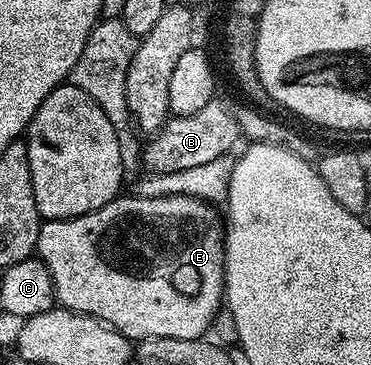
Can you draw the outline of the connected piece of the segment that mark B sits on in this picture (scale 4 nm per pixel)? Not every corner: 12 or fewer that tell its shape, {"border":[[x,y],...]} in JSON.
{"border":[[220,101],[166,119],[144,144],[159,174],[230,154],[241,127]]}

